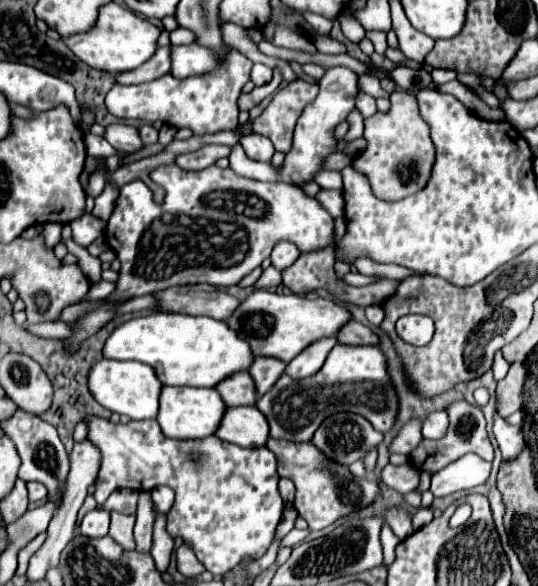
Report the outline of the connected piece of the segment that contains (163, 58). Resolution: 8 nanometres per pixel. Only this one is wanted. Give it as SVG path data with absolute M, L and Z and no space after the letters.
M171 45L159 47L157 53L147 63L143 63L139 69L119 73L115 77L117 77L117 83L121 83L121 85L135 85L135 83L159 79L159 77L167 75L169 71L171 71Z

